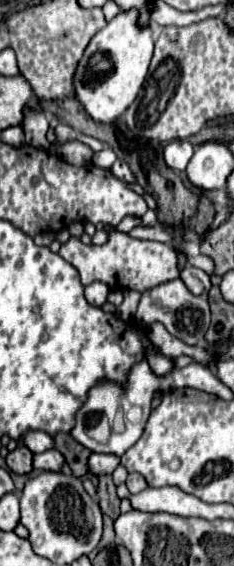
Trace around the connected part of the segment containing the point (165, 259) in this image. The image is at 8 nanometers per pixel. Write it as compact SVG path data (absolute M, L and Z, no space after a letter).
M112 229L108 233L108 241L104 245L84 245L80 239L70 237L70 241L66 241L60 247L60 255L78 269L84 285L90 285L92 281L102 281L112 291L134 289L138 293L144 293L148 289L154 289L160 283L178 279L180 275L178 255L168 243L134 239L128 233L122 233L118 229Z

